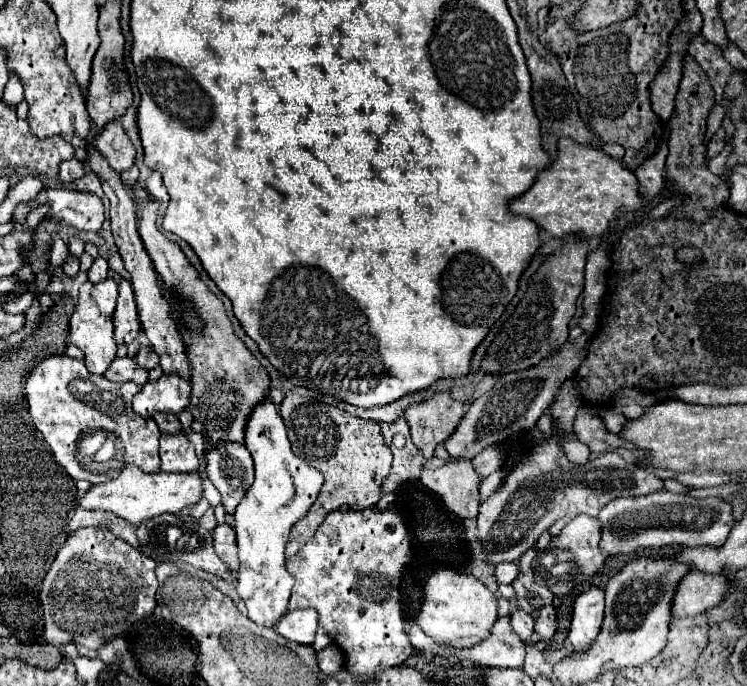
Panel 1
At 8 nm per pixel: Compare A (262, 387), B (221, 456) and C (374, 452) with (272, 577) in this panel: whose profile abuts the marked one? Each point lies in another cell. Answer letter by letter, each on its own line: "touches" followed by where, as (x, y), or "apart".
A: touches (249, 417)
B: touches (253, 477)
C: touches (306, 463)

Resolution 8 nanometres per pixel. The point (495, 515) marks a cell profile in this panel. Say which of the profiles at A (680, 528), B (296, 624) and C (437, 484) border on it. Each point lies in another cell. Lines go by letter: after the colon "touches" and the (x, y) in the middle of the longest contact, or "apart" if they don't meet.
A: touches (628, 496)
B: apart
C: touches (477, 511)

